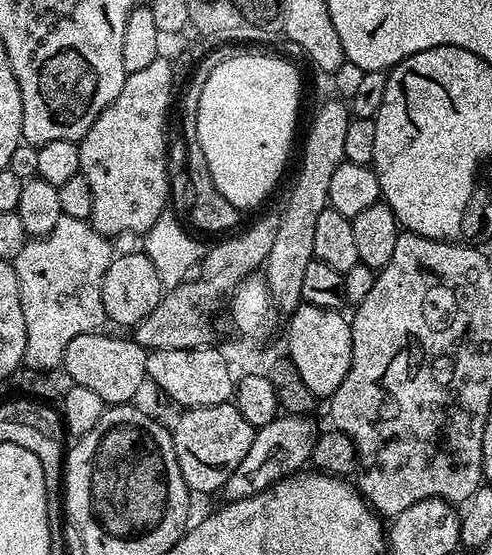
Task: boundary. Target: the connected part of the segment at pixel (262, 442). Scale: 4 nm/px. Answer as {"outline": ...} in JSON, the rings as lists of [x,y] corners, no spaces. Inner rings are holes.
{"outline":[[[284,413],[275,417],[269,424],[258,427],[245,460],[237,464],[237,472],[233,472],[233,476],[229,476],[229,480],[223,486],[222,497],[225,496],[227,502],[236,502],[275,485],[282,478],[300,473],[311,461],[313,444],[317,437],[317,429],[315,430],[311,420],[310,417],[301,414]]]}

